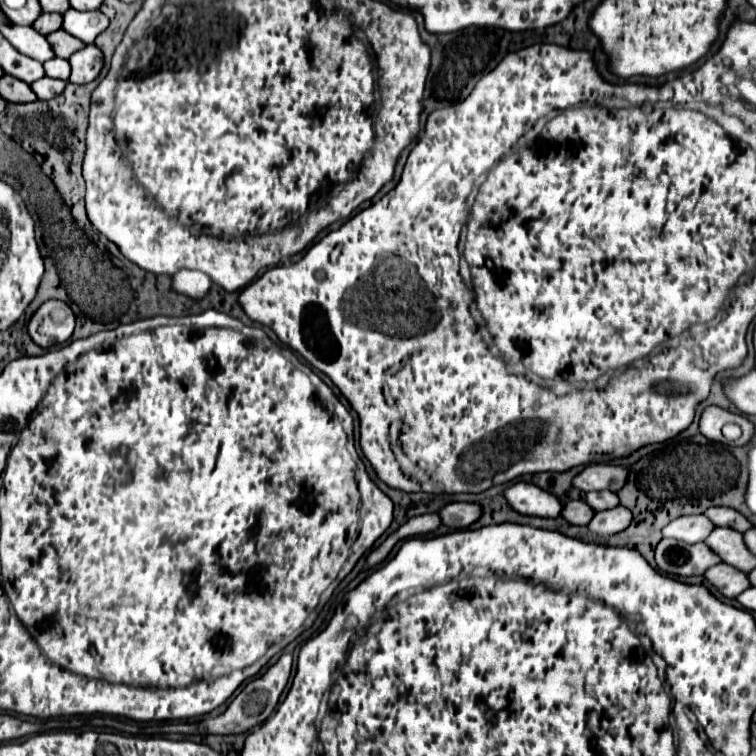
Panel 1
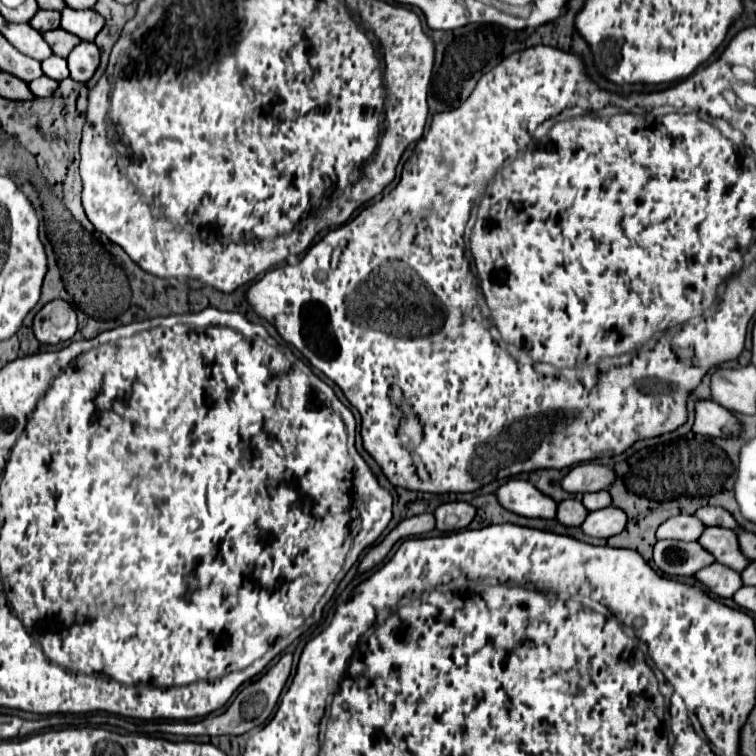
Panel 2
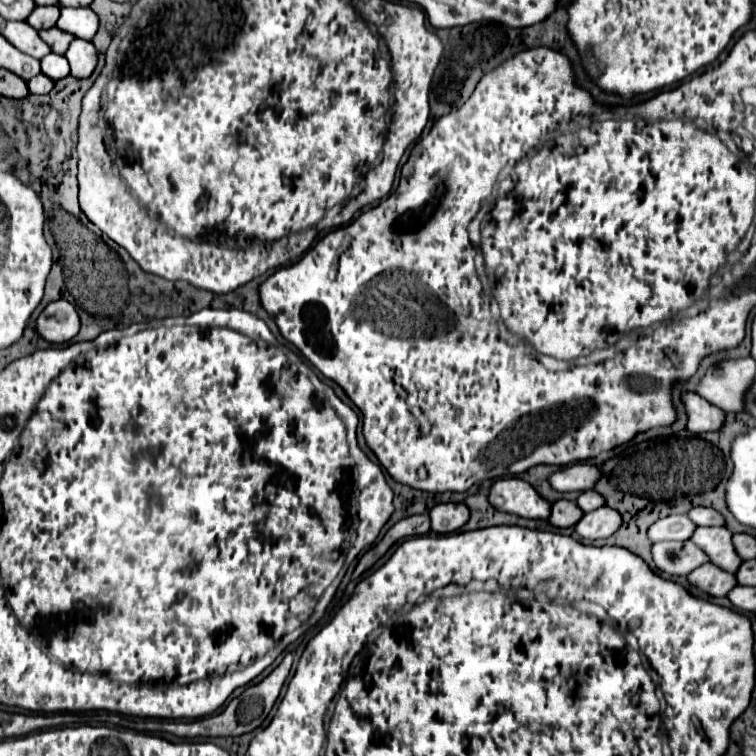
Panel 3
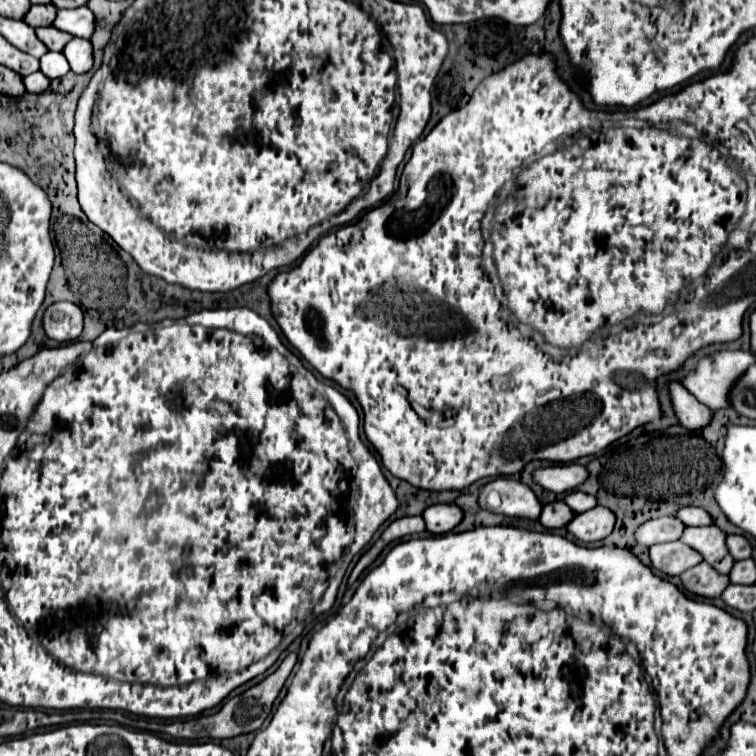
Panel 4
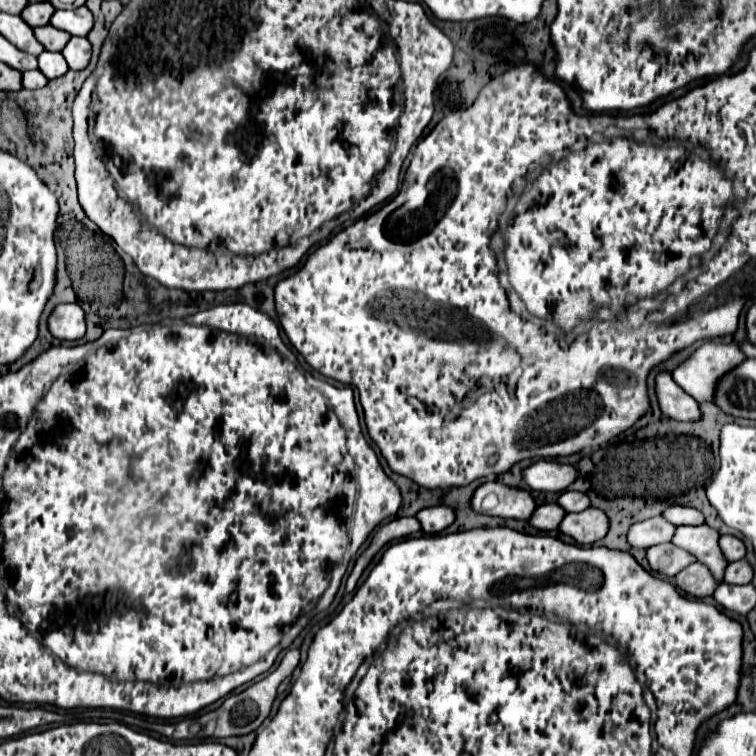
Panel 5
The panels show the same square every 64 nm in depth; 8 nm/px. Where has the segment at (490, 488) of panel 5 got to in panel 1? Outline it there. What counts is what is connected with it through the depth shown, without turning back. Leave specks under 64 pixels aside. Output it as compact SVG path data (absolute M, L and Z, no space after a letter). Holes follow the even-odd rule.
M516 482L504 490L504 498L520 514L540 516L540 518L556 518L560 516L562 504L556 496L540 490L528 482Z

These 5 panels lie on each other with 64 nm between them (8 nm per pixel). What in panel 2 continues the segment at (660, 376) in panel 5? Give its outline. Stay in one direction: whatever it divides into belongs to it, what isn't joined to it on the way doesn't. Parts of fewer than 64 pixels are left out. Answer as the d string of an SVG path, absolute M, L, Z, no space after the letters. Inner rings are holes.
M696 400L694 410L696 410L696 416L694 416L692 432L696 432L696 434L722 436L724 428L730 428L730 430L736 430L736 432L740 428L740 424L732 416L732 412L728 412L726 408L722 408L714 400Z

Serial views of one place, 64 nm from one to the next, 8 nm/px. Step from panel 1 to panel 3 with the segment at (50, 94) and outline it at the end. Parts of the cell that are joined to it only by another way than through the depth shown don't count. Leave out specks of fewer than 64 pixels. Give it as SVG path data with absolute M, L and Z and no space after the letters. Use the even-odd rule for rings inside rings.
M44 74L34 76L34 78L28 80L26 84L28 84L30 94L48 94L48 92L52 90L52 86L54 86L54 82L52 82L48 76L44 76Z

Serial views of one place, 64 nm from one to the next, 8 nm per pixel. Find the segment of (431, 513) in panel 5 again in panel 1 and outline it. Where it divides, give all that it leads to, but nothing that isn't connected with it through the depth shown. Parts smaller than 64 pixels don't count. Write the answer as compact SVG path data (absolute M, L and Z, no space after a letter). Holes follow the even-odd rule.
M452 502L446 504L438 514L446 528L460 530L460 528L468 528L480 518L480 506L470 502Z

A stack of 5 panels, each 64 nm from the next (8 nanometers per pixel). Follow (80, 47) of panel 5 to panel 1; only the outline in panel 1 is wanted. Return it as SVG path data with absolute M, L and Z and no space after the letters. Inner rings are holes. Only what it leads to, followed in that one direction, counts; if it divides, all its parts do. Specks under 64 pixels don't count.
M86 44L80 52L74 52L68 58L70 66L72 66L72 74L70 74L70 82L74 84L88 84L92 82L100 70L102 70L102 52L94 46L94 44Z

